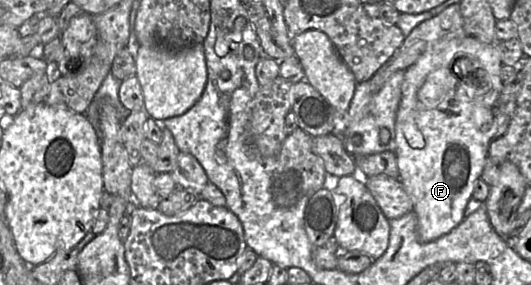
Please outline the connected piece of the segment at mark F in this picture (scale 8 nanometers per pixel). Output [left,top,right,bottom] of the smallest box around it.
[395,35,503,243]

